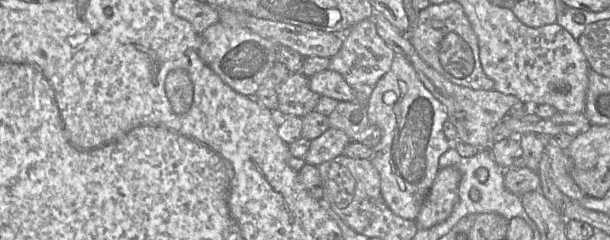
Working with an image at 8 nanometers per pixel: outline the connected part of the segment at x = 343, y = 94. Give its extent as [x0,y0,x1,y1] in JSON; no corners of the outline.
[310,69,356,102]

